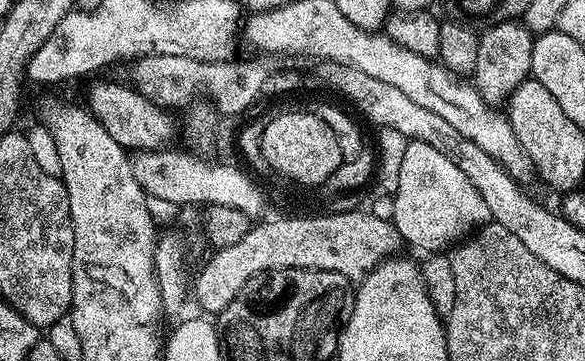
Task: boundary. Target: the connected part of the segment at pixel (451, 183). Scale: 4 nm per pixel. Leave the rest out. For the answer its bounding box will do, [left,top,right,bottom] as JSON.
[394,140,492,253]

